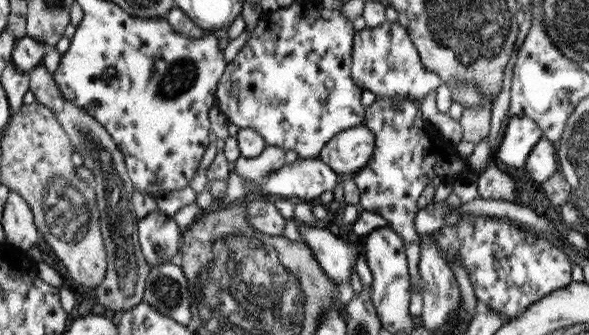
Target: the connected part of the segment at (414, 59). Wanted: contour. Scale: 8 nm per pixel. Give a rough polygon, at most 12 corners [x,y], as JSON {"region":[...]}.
{"region":[[403,26],[353,33],[350,74],[376,97],[421,103],[441,84]]}

